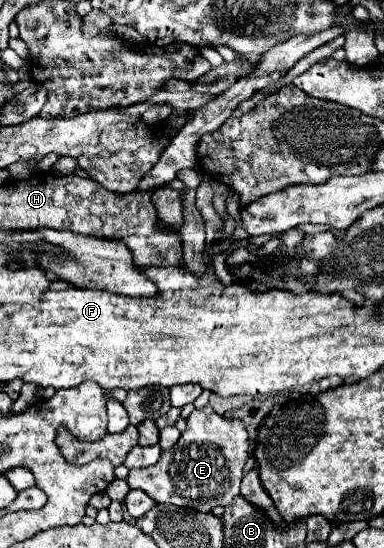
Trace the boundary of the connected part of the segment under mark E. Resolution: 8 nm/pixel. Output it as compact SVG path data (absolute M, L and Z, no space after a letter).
M210 405L194 409L186 423L188 427L182 431L178 443L168 451L162 451L156 465L132 469L126 481L132 489L142 489L156 503L170 503L210 513L218 505L226 507L240 493L244 465L252 451L248 431L242 419L222 417Z

